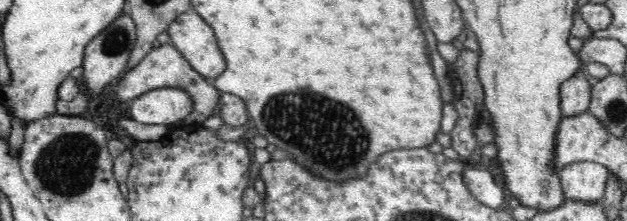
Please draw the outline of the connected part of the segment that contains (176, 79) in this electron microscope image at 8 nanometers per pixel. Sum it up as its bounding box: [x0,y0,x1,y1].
[104,43,221,123]

